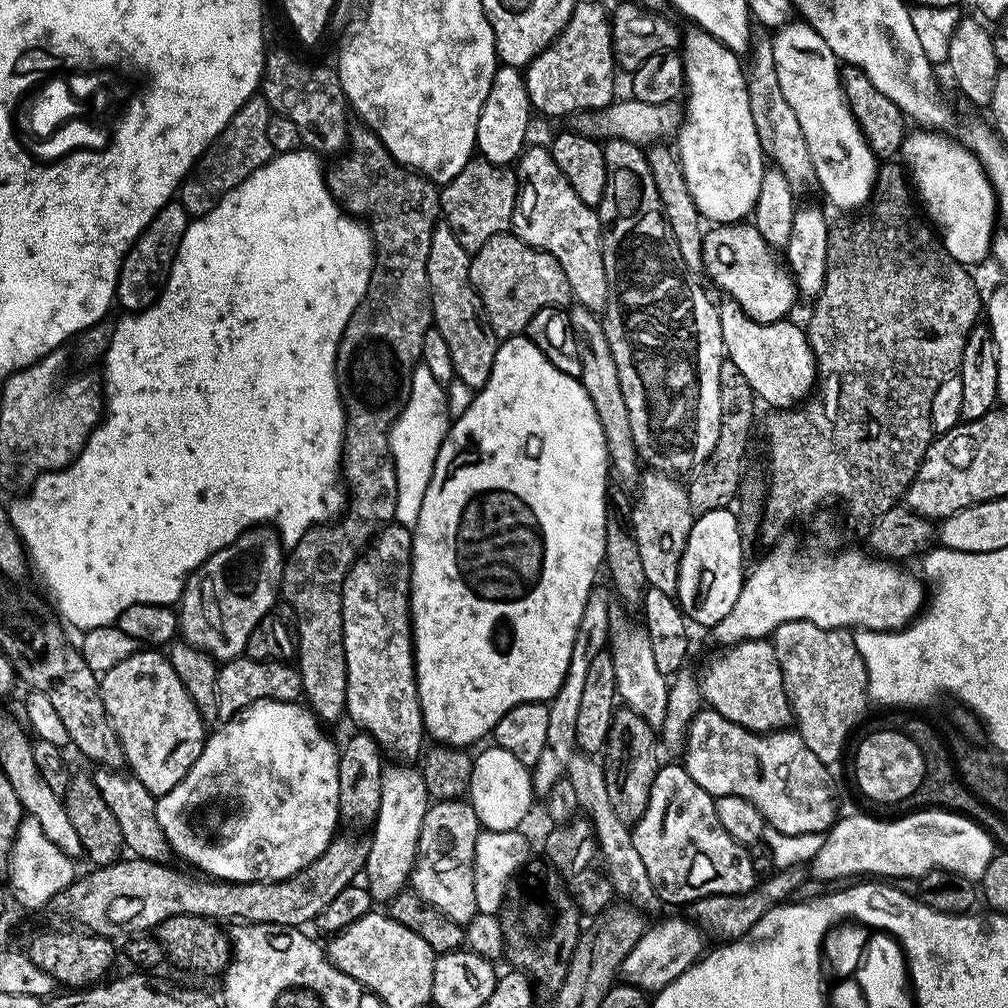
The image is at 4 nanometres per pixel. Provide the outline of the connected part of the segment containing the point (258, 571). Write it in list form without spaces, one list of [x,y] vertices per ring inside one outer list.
[[[257,526],[243,532],[234,543],[218,550],[189,575],[178,601],[179,635],[187,644],[193,644],[198,650],[210,654],[217,662],[243,657],[250,630],[254,630],[254,626],[258,626],[258,622],[262,622],[266,613],[278,603],[285,559],[286,548],[280,543],[280,533],[275,527]]]

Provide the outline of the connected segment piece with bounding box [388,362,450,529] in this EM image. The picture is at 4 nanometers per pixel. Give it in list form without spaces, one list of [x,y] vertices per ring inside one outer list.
[[[422,362],[412,371],[410,379],[412,385],[408,405],[400,411],[400,417],[392,423],[392,431],[388,433],[388,447],[398,478],[398,502],[394,520],[395,523],[415,529],[418,510],[422,510],[422,498],[426,498],[426,486],[430,486],[430,478],[434,474],[434,462],[438,458],[438,450],[450,427],[450,417],[445,385],[440,384],[438,378],[434,378],[434,374],[430,374],[430,370],[426,370]]]

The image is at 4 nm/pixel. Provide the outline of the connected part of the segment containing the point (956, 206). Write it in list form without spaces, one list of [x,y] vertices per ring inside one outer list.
[[[935,130],[915,131],[905,135],[899,155],[904,156],[903,163],[910,173],[915,195],[922,208],[924,203],[927,219],[938,229],[940,243],[959,264],[973,266],[984,259],[987,261],[998,228],[998,205],[996,192],[979,158],[961,141],[960,145],[951,140],[951,135]]]

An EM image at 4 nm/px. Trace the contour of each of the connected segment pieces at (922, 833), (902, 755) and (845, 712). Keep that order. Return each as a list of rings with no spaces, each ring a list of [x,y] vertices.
[[[913,810],[899,818],[901,820],[875,820],[872,816],[841,815],[828,829],[821,849],[810,861],[811,875],[829,882],[836,882],[843,876],[864,878],[867,877],[864,876],[867,872],[873,872],[876,875],[873,877],[876,878],[900,876],[919,878],[925,876],[927,872],[931,872],[933,868],[941,868],[947,872],[962,874],[973,882],[983,881],[984,871],[990,866],[994,855],[993,838],[985,828],[978,826],[967,816],[961,816],[959,812],[947,810]]]
[[[899,730],[872,732],[856,748],[856,784],[868,800],[898,806],[918,790],[924,780],[924,755],[908,736]]]
[[[795,620],[778,626],[770,639],[776,647],[778,666],[782,666],[795,731],[822,763],[835,765],[852,727],[870,704],[868,675],[855,635],[847,628],[823,628],[814,626],[814,622]]]

